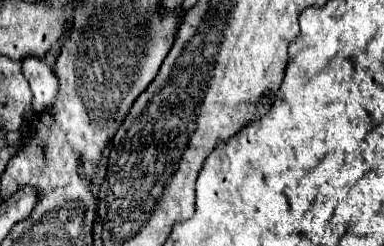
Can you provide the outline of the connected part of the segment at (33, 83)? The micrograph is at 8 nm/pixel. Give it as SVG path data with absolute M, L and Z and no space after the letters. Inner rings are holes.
M26 57L22 61L22 75L26 77L32 89L34 111L40 113L42 109L48 109L58 91L58 79L54 79L52 69L41 59Z

